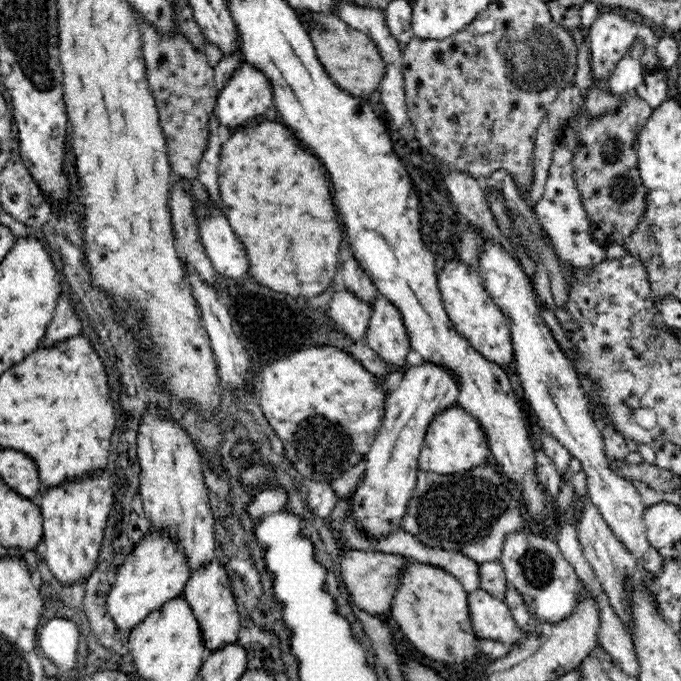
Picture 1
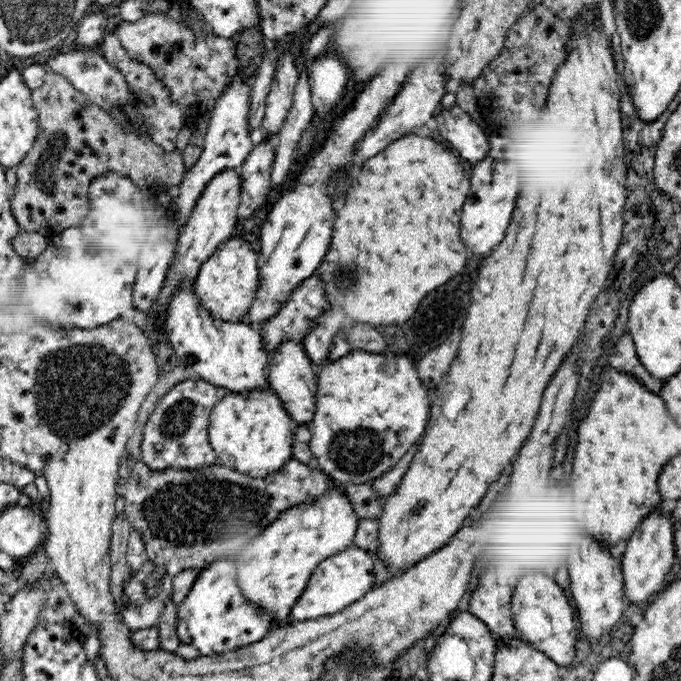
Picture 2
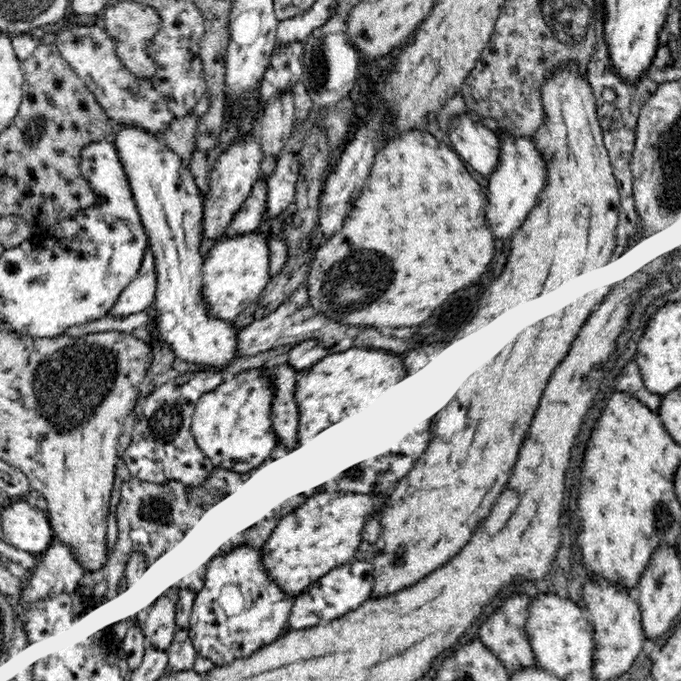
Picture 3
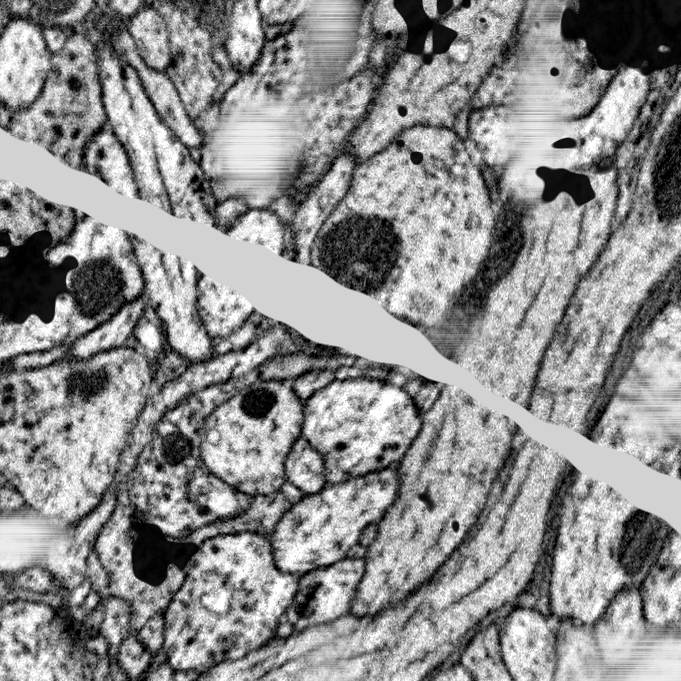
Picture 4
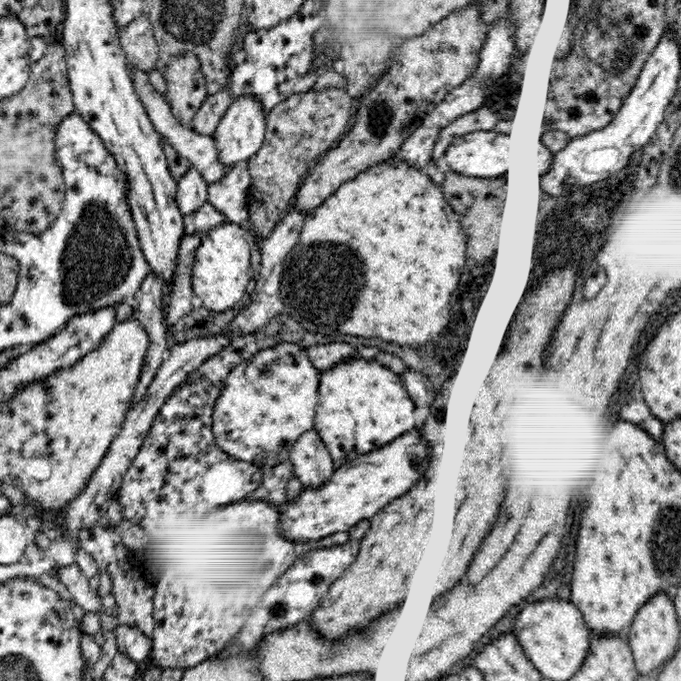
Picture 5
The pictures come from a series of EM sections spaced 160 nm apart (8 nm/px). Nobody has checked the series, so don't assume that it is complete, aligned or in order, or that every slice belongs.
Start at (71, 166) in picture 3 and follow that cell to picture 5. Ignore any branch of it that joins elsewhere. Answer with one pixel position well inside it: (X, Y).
(10, 176)

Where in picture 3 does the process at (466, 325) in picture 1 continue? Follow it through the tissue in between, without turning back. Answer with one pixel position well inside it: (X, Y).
(235, 271)

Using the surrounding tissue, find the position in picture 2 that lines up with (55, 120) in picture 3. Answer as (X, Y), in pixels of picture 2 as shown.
(66, 140)

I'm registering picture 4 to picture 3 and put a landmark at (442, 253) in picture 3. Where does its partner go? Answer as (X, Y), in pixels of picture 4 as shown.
(436, 227)

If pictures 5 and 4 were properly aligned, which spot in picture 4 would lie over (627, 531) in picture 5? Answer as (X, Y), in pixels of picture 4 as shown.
(598, 546)

